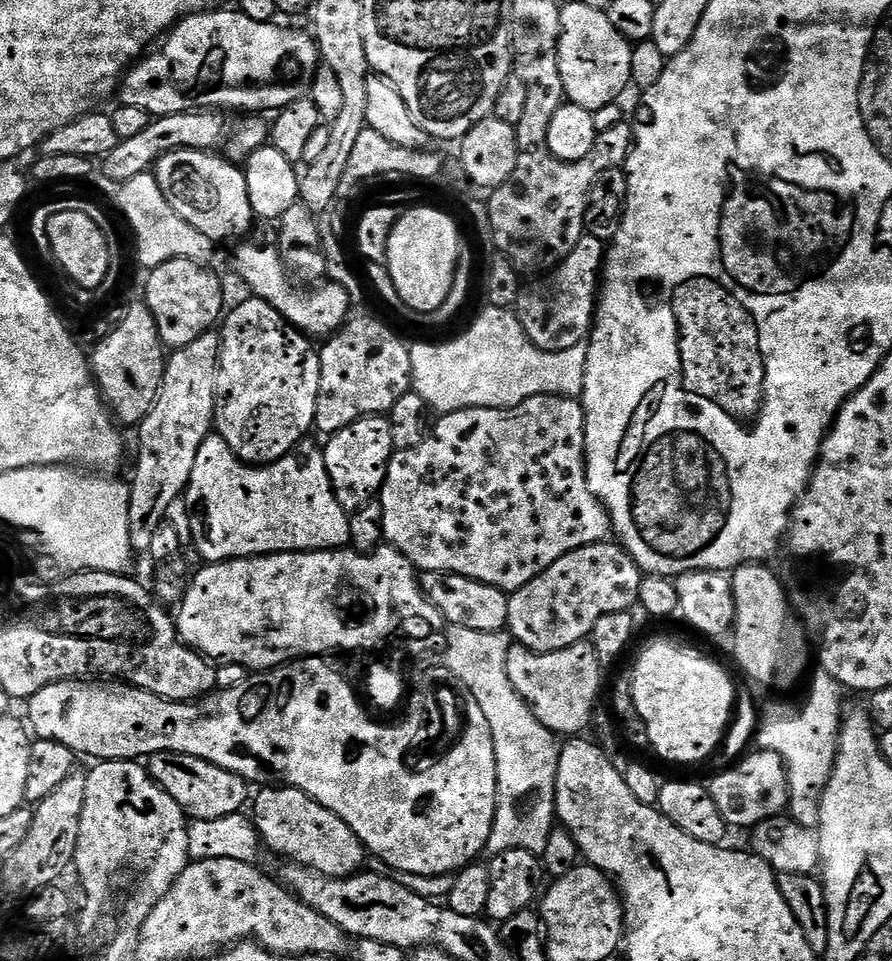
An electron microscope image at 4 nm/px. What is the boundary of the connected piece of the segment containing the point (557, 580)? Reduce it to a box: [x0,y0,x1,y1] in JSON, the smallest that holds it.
[507,542,644,652]

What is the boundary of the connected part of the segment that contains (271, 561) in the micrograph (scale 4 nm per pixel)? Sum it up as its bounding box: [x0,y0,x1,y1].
[175,546,441,670]

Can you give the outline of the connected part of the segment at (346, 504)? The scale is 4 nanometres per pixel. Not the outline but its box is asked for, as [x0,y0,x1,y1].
[323,414,394,514]

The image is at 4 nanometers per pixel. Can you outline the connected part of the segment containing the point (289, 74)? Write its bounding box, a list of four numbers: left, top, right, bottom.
[118,10,322,118]

